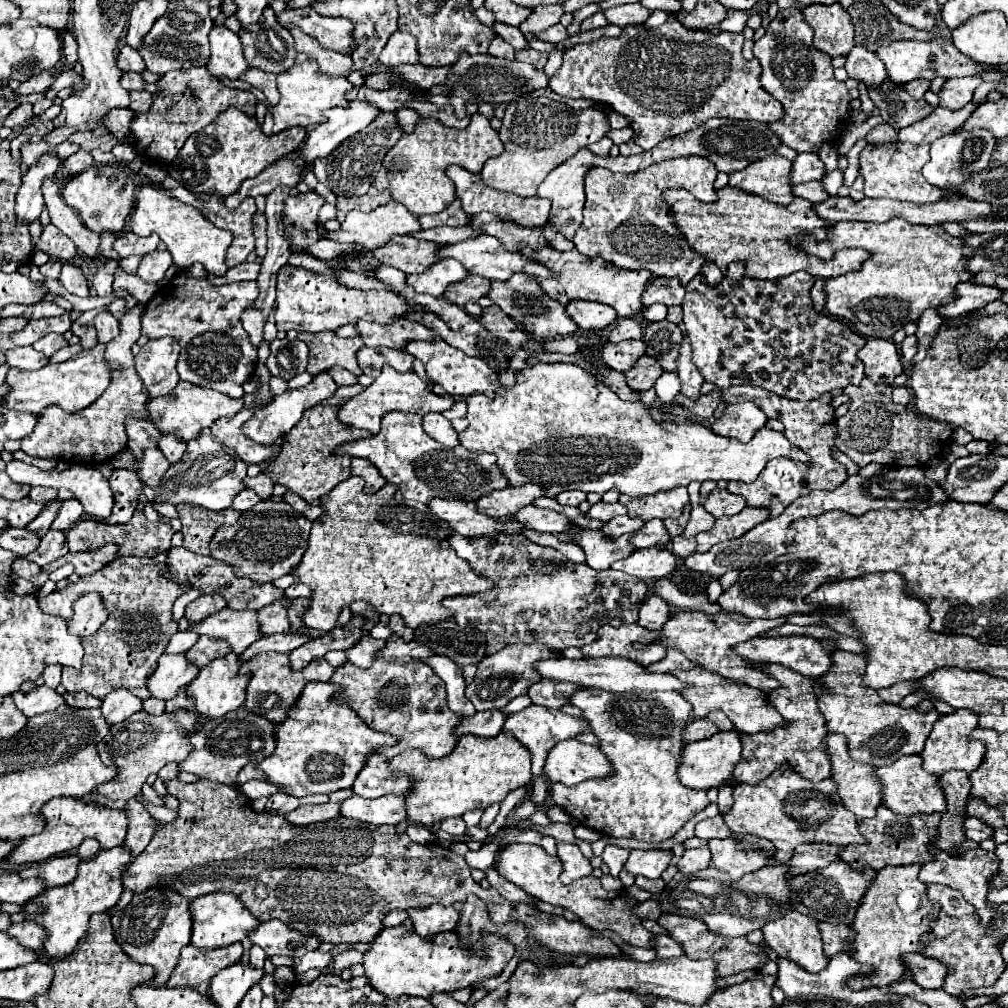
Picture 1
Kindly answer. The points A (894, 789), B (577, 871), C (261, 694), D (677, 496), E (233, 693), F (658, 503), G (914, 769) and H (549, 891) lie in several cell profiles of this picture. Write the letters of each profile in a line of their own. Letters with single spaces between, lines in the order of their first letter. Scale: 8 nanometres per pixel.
A G
B
C
D F
E
H

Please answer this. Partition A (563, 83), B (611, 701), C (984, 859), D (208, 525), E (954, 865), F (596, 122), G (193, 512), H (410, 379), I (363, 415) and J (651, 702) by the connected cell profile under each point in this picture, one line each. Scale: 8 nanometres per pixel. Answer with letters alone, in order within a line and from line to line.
A
B J
C E
D G
F
H I

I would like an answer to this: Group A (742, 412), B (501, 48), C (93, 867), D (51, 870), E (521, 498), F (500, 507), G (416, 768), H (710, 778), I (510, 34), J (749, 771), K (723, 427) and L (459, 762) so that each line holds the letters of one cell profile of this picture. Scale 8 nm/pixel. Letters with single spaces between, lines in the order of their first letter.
A K
B
C
D
E F
G L
H
I
J

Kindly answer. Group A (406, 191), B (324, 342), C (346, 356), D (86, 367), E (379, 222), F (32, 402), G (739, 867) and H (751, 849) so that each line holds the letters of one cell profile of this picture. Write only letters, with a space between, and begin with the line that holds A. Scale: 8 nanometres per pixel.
A
B C
D F
E
G H

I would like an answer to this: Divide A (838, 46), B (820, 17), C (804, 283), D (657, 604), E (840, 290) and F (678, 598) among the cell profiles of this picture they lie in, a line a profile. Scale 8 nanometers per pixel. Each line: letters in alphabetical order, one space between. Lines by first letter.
A B
C
D
E
F

